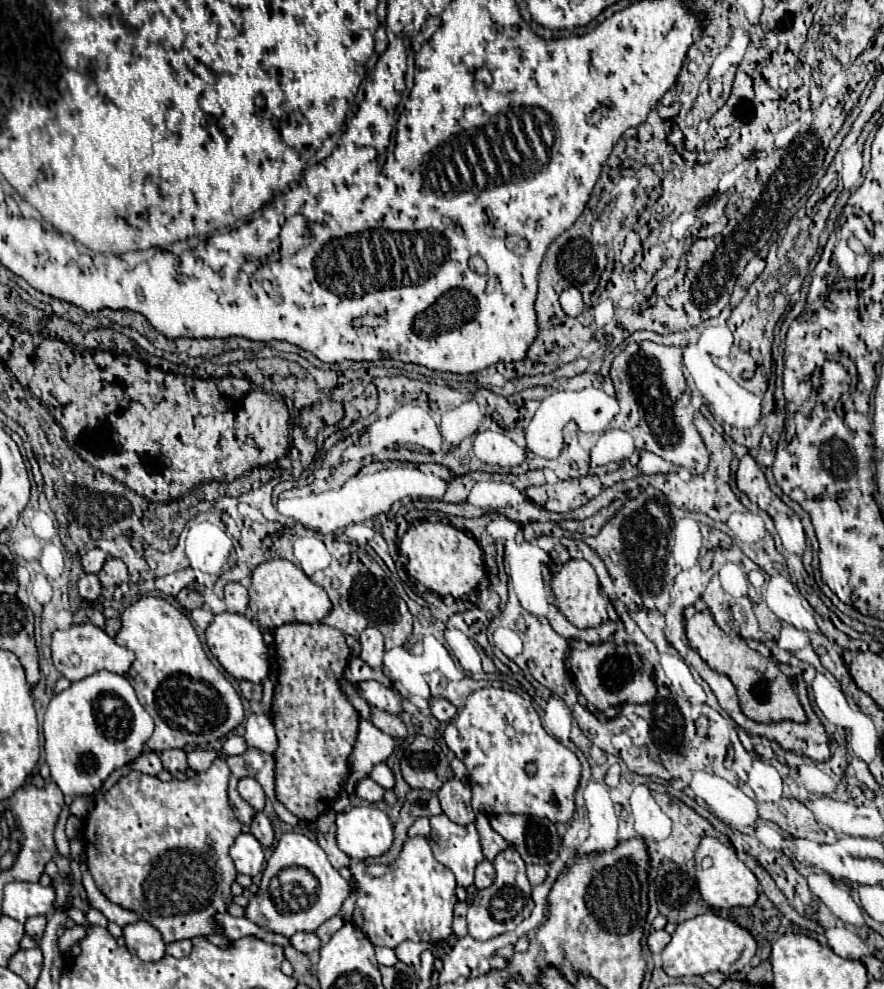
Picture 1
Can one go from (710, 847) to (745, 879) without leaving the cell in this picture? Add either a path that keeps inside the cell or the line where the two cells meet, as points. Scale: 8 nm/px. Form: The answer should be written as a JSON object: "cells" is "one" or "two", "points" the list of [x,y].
{"cells":"one","points":[[728,868]]}

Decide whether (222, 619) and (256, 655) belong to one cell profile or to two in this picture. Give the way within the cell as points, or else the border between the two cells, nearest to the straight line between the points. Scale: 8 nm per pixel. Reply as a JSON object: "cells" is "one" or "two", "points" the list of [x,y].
{"cells":"one","points":[[246,653]]}

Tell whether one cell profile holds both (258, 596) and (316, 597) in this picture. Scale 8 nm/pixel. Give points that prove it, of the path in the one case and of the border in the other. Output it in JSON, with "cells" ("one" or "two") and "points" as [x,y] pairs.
{"cells":"one","points":[[282,586],[298,596]]}

